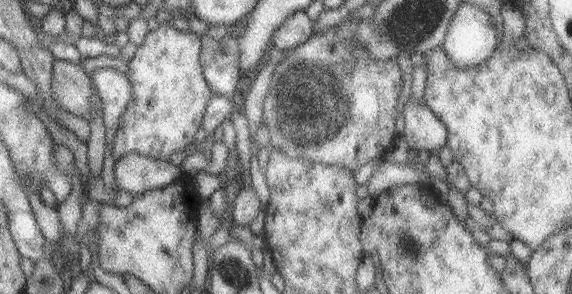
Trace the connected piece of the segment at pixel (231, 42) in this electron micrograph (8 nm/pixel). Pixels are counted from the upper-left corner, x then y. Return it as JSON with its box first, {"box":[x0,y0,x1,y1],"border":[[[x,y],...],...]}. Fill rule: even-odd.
{"box":[199,35,240,113],"border":[[[205,35],[201,36],[201,50],[199,51],[199,64],[201,74],[207,83],[211,95],[227,97],[232,104],[232,113],[240,111],[238,97],[234,93],[239,82],[240,73],[238,67],[238,42],[237,38],[222,36],[218,41],[212,41]]]}

